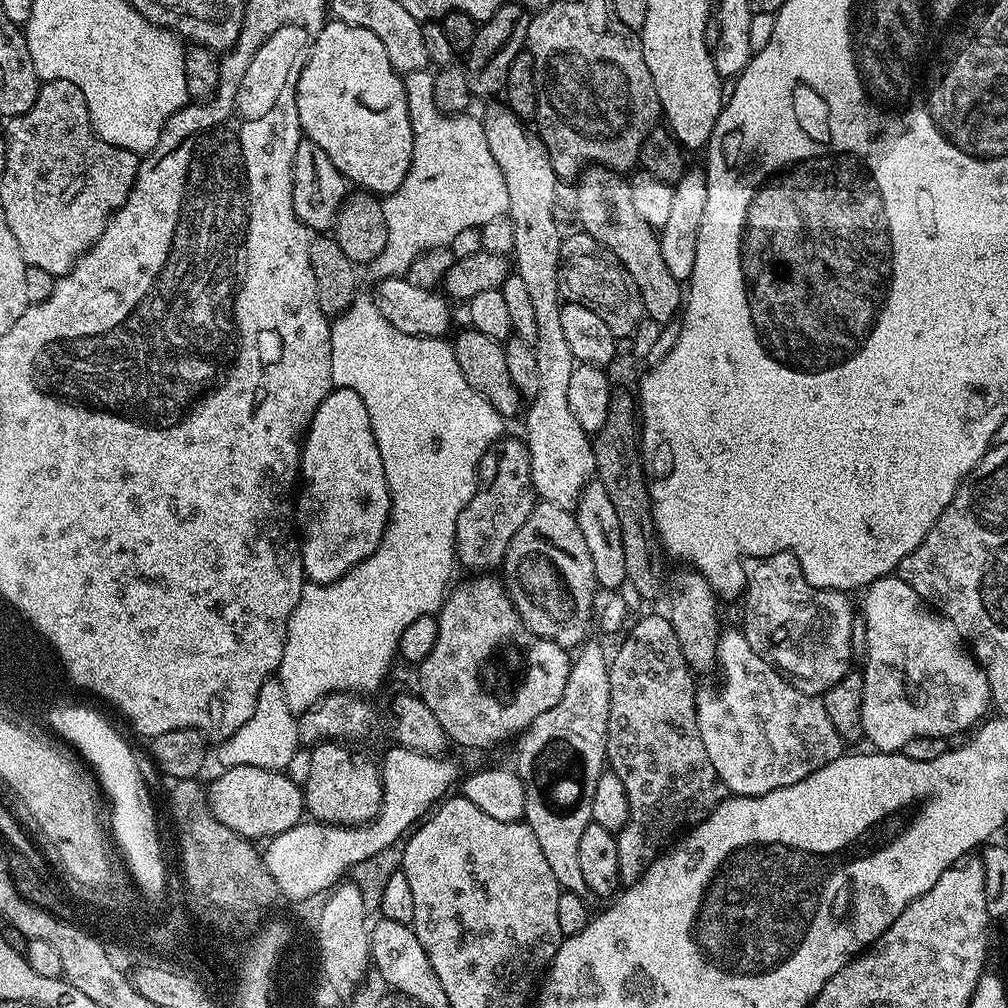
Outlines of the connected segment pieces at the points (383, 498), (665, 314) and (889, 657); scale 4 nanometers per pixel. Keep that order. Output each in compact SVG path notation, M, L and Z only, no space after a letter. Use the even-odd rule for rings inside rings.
M336 386L326 398L322 398L322 406L318 406L300 450L300 476L303 487L299 489L298 499L294 504L294 516L302 537L300 553L304 575L313 584L329 584L342 578L355 564L360 564L367 556L374 554L388 529L392 510L386 470L374 442L370 414L366 414L366 402L362 402L362 398L354 394L354 390Z
M589 166L580 173L574 187L579 227L609 248L618 262L626 266L630 278L634 278L634 286L638 286L645 317L661 325L677 319L682 312L681 281L676 280L666 267L657 229L638 218L634 201L630 198L628 180L610 168Z
M896 574L878 578L874 583L868 585L863 596L864 609L862 609L862 615L866 622L867 645L869 647L869 658L862 666L862 675L864 678L864 688L862 689L863 739L865 741L869 740L872 743L869 745L875 751L900 752L906 746L906 742L910 742L910 738L922 738L923 736L952 738L955 732L966 731L965 733L967 733L969 730L975 729L985 719L986 713L984 711L989 711L990 701L992 699L990 686L988 685L988 679L986 678L984 669L980 667L980 663L976 661L976 657L966 647L964 639L960 637L958 630L949 622L947 616L935 611L931 604L928 604L922 599L910 586L906 586L906 582L902 582L899 575Z

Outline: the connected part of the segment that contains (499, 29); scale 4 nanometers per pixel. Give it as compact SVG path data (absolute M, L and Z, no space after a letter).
M505 2L489 20L483 21L476 29L474 42L468 48L463 61L467 73L469 90L473 97L496 96L503 93L506 86L506 74L510 70L510 62L525 51L528 42L529 9L523 8L518 2Z

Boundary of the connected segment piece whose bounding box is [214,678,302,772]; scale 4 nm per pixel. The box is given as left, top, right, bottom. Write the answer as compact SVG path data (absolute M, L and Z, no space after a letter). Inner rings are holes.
M279 679L267 680L258 690L258 702L254 706L254 714L246 726L238 726L230 738L219 741L214 752L214 760L220 763L221 769L234 766L258 766L262 770L284 772L288 767L290 758L301 747L300 731L298 730L298 716L290 710L286 702L286 690L282 690Z

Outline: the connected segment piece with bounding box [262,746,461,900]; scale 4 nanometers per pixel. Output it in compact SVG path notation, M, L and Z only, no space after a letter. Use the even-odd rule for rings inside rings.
M392 746L384 756L384 764L382 760L384 806L370 823L341 826L301 822L271 837L267 841L268 849L265 847L262 855L279 895L289 896L292 900L308 900L319 892L327 893L341 881L340 875L344 871L344 874L347 873L357 861L371 858L399 841L413 825L423 821L449 795L448 787L455 782L456 775L457 780L461 775L459 766L446 757L444 754L427 756L409 748Z

